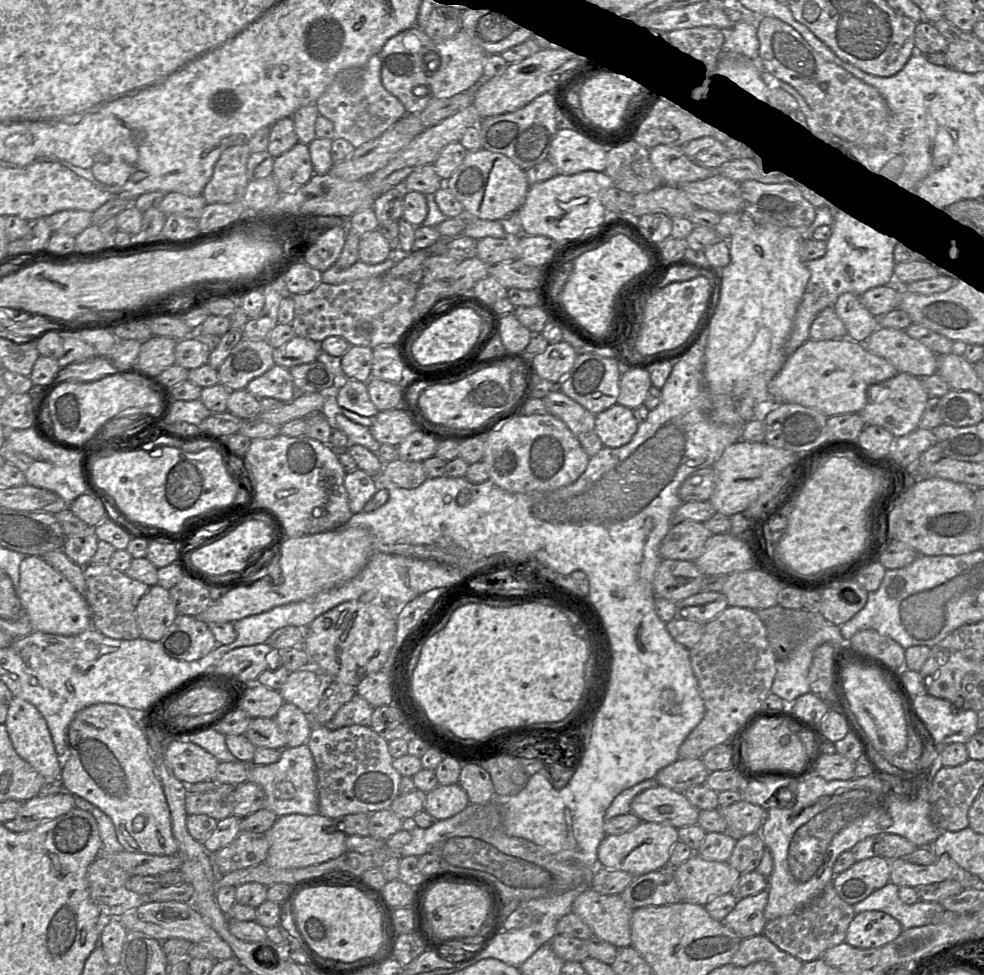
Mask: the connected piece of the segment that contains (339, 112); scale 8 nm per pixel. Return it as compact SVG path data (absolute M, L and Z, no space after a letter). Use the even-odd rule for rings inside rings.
M373 55L361 67L350 68L336 75L316 104L319 115L333 122L335 138L349 141L355 149L379 137L407 114L403 104L382 84L379 55Z

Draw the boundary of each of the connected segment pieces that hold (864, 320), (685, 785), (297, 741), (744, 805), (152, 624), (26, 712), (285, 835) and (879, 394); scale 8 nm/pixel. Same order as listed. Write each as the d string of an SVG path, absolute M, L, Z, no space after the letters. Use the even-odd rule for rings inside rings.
M853 293L841 294L833 305L847 330L847 337L864 343L879 327L878 318L871 314Z
M701 758L678 759L654 777L658 784L684 793L691 786L704 784L711 772Z
M284 702L274 718L286 736L287 747L297 747L307 743L312 730L312 720L299 707Z
M743 799L729 806L719 806L718 810L727 823L725 833L735 840L760 832L767 815L763 807Z
M158 584L151 586L140 598L135 609L140 638L160 641L176 616L169 590Z
M13 697L7 709L4 724L17 754L44 778L44 782L60 778L62 760L55 751L47 723L41 713L33 704L19 697Z
M320 813L288 814L278 817L265 833L270 847L264 863L274 868L291 869L320 864L340 856L347 851L348 835L337 828L334 819Z
M898 373L890 379L873 384L867 390L867 404L858 413L866 425L876 425L889 431L894 438L904 436L918 427L930 396L919 377Z

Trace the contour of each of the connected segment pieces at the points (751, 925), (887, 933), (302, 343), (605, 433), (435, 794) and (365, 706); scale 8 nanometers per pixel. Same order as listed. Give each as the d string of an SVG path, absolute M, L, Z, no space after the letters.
M768 889L739 900L723 920L741 939L760 935L768 922L764 910L768 902Z
M876 910L855 914L850 922L845 942L857 948L876 948L896 939L903 928L892 916Z
M296 335L284 345L274 348L273 360L275 364L290 369L295 365L316 361L320 352L320 343Z
M618 403L596 414L595 431L606 447L627 444L638 429L633 409Z
M456 784L439 785L426 793L424 810L436 820L450 818L469 805L467 793Z
M358 694L342 705L324 726L335 730L350 725L371 726L373 706Z

